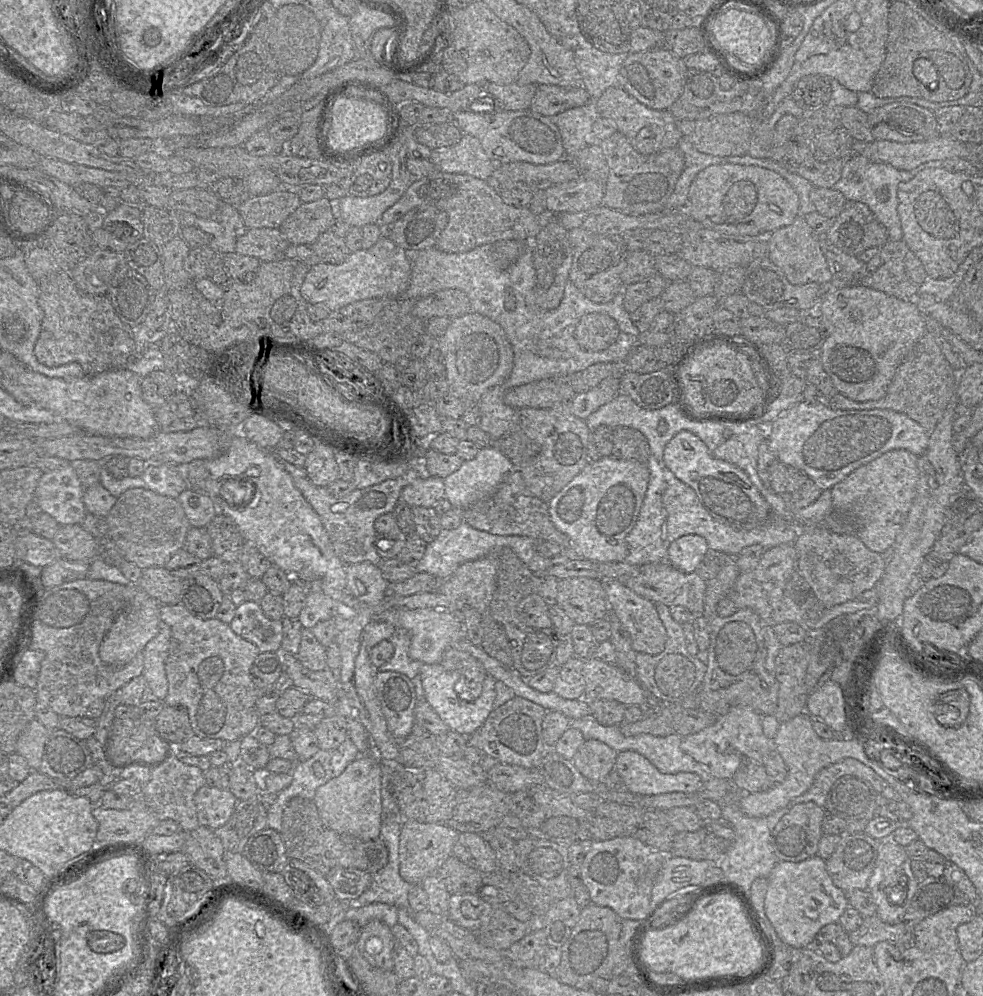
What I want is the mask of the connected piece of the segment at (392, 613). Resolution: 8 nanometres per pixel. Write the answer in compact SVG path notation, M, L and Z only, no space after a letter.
M388 610L379 614L377 620L372 622L386 622L397 629L408 631L411 637L410 657L415 662L421 664L441 664L446 670L455 670L465 677L465 684L461 688L468 687L472 695L469 695L467 701L474 701L482 693L482 682L489 675L483 665L474 656L468 652L459 651L455 648L455 643L464 638L463 624L460 619L452 612L447 610Z

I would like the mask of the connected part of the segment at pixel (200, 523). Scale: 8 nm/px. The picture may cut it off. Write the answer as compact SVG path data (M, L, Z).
M185 489L176 498L191 527L205 528L216 516L217 509L210 497L199 489Z

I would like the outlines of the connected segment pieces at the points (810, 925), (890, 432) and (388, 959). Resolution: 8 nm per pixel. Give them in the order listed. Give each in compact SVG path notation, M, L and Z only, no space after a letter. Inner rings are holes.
M817 855L801 862L778 861L768 877L764 910L783 945L797 949L812 946L819 930L827 924L838 923L848 906L845 891L833 883L826 869L826 860Z
M800 401L778 416L767 427L767 441L776 459L787 467L801 470L822 491L832 489L857 468L891 450L904 449L920 457L928 448L929 434L904 413L888 409L833 410L825 404Z
M371 920L360 928L355 944L372 966L394 970L395 942L391 927L380 920Z

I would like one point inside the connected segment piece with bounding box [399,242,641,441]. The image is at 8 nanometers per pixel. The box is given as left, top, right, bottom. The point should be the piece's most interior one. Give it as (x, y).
(543, 342)

